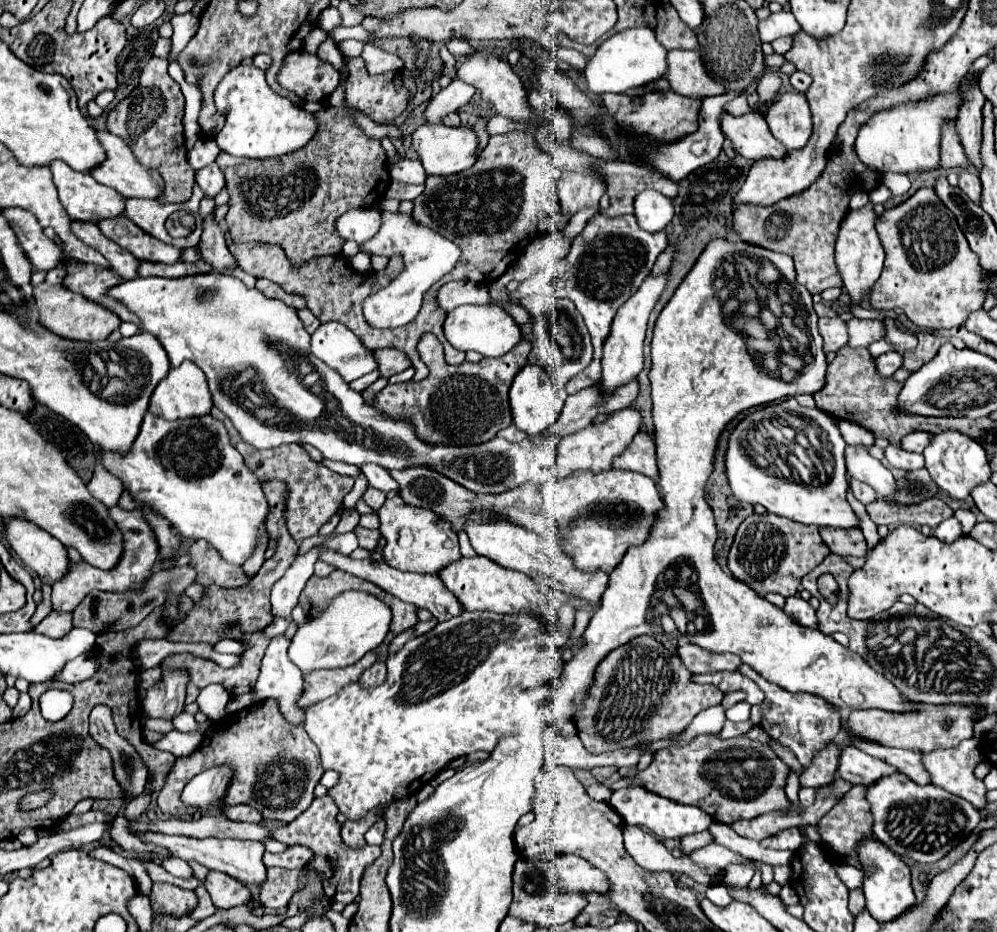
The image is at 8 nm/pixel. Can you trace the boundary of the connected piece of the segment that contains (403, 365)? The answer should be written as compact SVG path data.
M392 347L378 349L376 359L378 359L378 371L382 373L382 377L392 377L392 375L402 373L408 367L412 367L408 355L404 351L398 351L398 349L392 349Z

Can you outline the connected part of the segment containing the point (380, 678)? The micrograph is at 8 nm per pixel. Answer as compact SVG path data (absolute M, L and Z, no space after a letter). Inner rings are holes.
M380 659L380 661L376 661L370 669L366 669L364 673L362 673L362 677L360 677L360 683L364 685L364 687L372 687L372 685L380 685L380 683L384 683L386 681L386 663Z

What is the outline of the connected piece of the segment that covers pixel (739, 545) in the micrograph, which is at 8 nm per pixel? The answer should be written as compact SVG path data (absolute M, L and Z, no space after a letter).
M754 513L742 521L736 533L728 553L728 569L736 579L748 583L760 597L768 593L792 597L798 591L802 577L818 567L826 555L830 555L830 549L822 543L818 527L794 523L774 513Z

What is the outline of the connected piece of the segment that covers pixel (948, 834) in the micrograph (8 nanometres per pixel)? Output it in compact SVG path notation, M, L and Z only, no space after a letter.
M902 773L884 777L868 787L866 799L872 805L874 835L896 855L910 857L916 863L936 863L962 843L980 823L974 805L936 785L918 785Z

